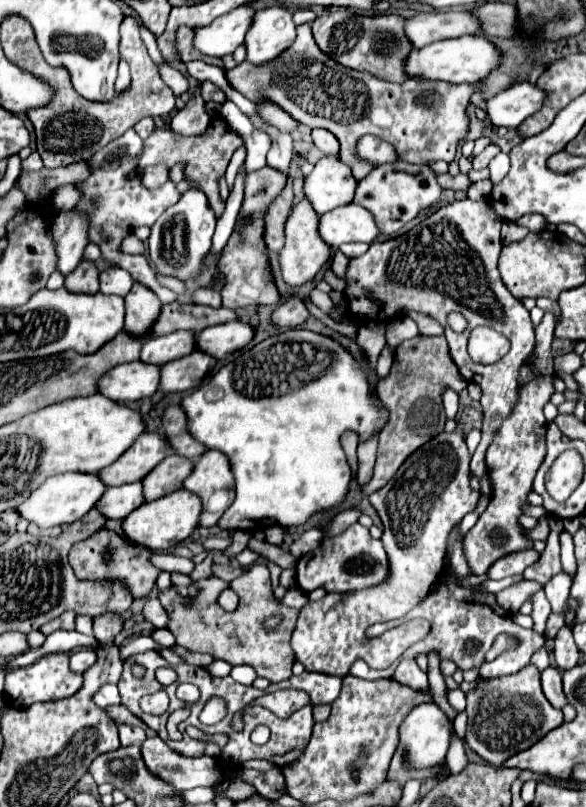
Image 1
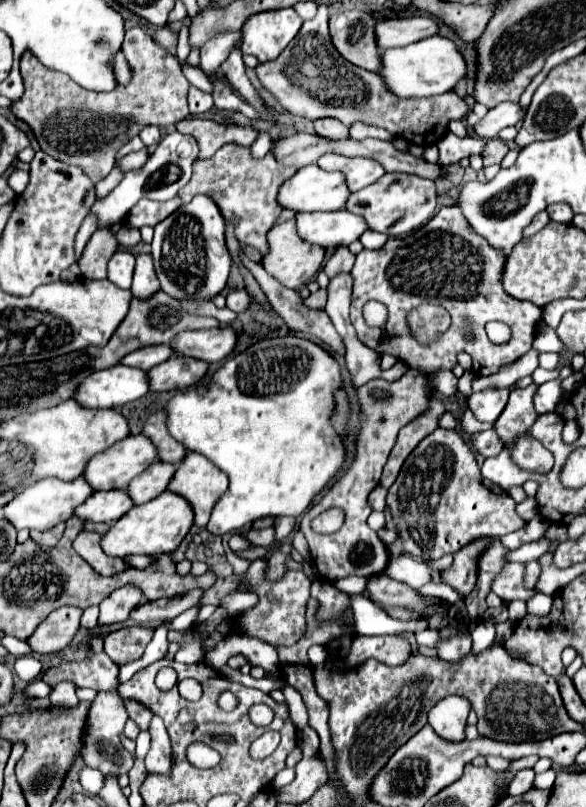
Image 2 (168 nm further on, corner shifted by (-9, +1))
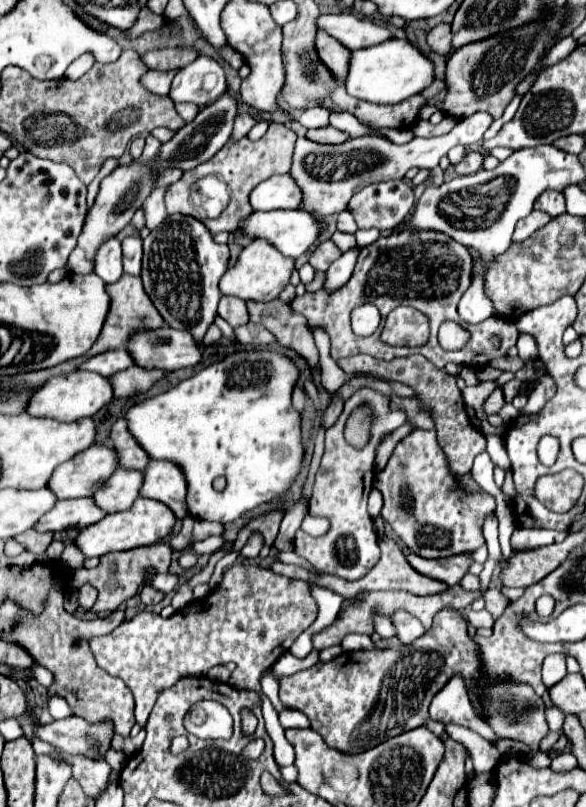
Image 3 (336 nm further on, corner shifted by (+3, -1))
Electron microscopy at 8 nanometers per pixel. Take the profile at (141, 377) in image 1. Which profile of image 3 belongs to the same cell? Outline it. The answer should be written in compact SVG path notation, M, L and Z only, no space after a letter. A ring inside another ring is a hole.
M75 371L67 373L63 377L55 377L53 381L47 381L35 397L31 397L31 405L27 407L27 413L33 417L55 417L57 421L77 421L83 417L93 417L101 407L105 407L113 399L113 385L107 377L91 371Z

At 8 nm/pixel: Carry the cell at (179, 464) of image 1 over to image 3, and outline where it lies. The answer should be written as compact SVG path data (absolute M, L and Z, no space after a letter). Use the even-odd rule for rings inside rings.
M119 469L111 481L103 483L103 489L93 495L95 503L105 509L107 513L115 511L127 511L133 501L139 497L141 485L143 485L143 473L133 469Z

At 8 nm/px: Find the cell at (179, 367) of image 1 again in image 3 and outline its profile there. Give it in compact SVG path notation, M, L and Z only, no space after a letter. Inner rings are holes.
M133 365L131 369L125 369L123 373L115 373L111 377L113 393L115 397L133 397L137 393L145 393L165 375L167 373L163 369L143 369L139 365Z

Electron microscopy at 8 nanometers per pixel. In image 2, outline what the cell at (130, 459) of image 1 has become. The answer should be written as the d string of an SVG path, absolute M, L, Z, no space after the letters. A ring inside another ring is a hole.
M129 435L127 439L113 443L111 449L95 455L95 459L87 463L83 477L87 477L87 483L91 483L91 489L95 491L111 491L111 489L125 491L127 483L139 473L143 473L155 459L157 459L157 449L145 435Z

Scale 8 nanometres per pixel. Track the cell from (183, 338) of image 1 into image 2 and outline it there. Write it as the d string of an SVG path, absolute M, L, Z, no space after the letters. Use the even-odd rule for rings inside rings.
M151 345L151 347L143 347L139 351L133 351L131 355L125 355L119 363L149 371L151 367L167 361L171 355L173 355L171 347L167 347L167 345Z

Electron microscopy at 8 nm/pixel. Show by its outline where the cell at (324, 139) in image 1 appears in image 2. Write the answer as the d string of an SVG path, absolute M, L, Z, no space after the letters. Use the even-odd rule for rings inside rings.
M317 119L315 131L317 131L317 135L327 137L327 139L347 139L347 135L349 135L349 129L343 123L339 123L337 119Z

